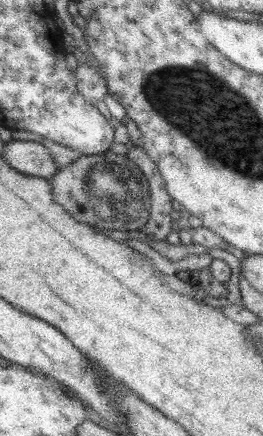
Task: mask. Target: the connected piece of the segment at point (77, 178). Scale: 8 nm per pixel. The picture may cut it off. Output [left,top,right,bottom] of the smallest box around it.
[51,151,150,231]

